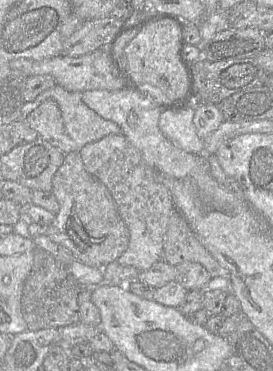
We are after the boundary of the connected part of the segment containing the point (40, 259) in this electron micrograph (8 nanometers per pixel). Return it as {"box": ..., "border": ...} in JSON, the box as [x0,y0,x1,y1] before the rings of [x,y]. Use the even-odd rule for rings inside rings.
{"box":[21,249,83,331],"border":[[[34,249],[32,269],[21,297],[21,308],[27,329],[37,331],[62,328],[80,322],[78,296],[83,286],[72,276],[67,266],[42,249]]]}

